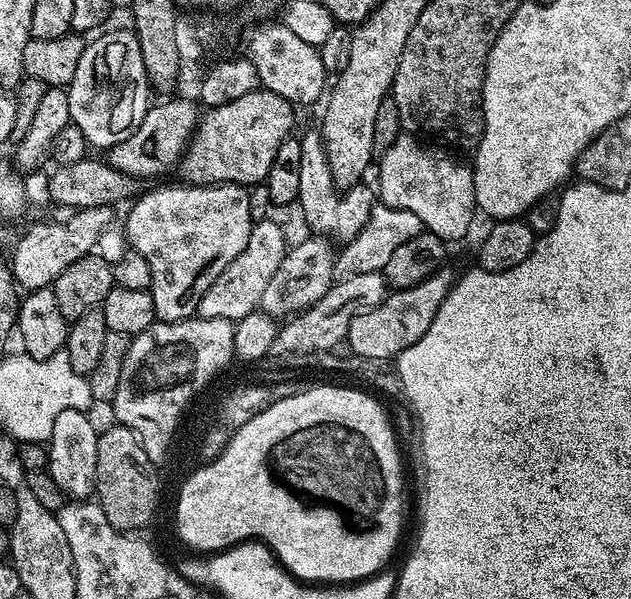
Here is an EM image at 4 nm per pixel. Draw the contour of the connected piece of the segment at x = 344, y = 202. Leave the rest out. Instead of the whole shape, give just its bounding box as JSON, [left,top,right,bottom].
[296,131,374,242]

